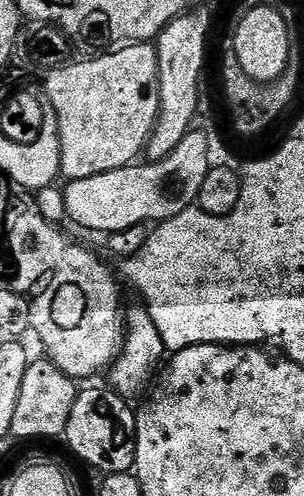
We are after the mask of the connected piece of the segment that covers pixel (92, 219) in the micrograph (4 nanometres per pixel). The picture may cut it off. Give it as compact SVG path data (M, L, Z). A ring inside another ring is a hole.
M158 162L143 163L67 182L63 195L69 222L109 235L143 223L165 221L167 217L174 216L176 207L184 210L197 202L198 196L194 194L194 189L174 189L174 181L170 181L170 193L166 193L166 189L162 189L162 177L170 177L170 173L162 173L162 165Z

